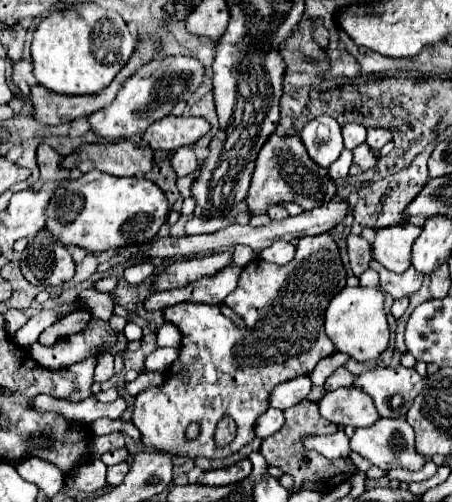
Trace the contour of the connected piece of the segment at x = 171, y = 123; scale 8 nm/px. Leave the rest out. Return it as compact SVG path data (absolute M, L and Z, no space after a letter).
M170 114L170 116L154 122L154 126L150 126L150 130L146 130L146 134L142 134L142 140L152 150L174 152L180 146L190 146L190 144L198 142L208 130L210 130L210 124L204 118Z

